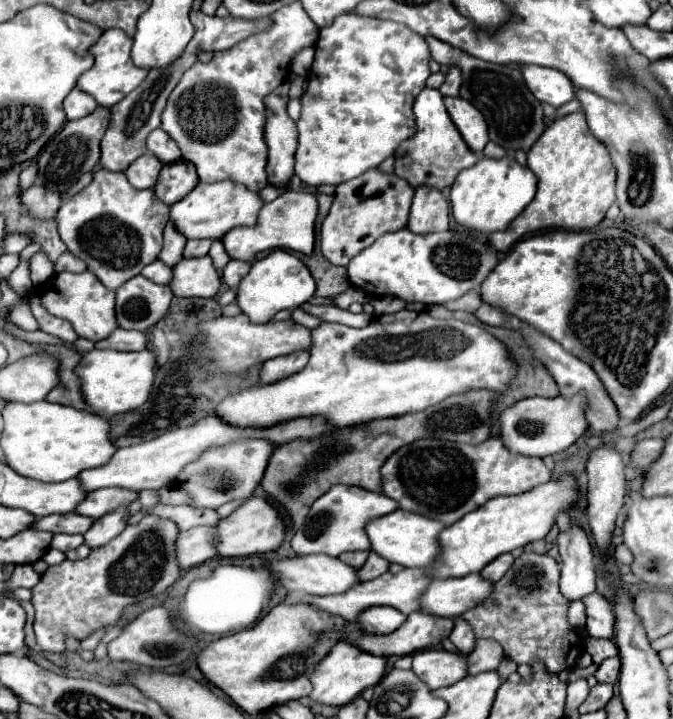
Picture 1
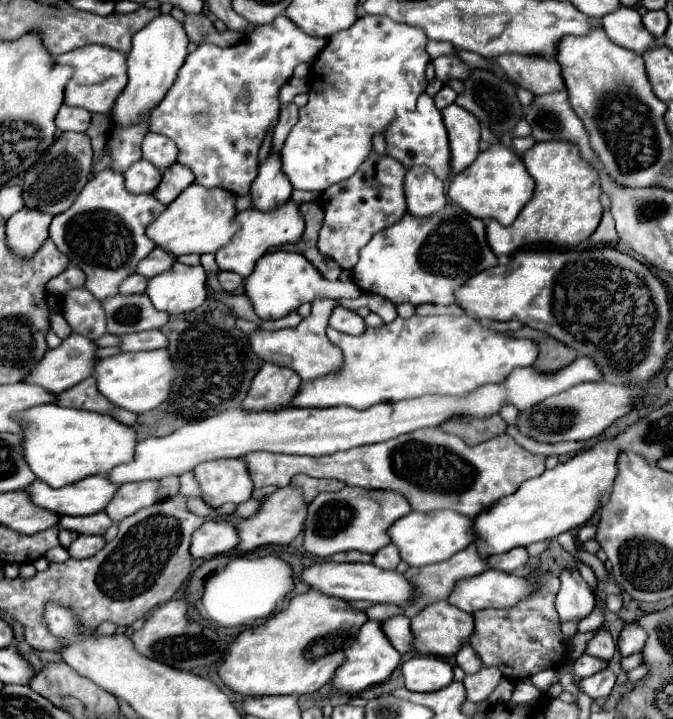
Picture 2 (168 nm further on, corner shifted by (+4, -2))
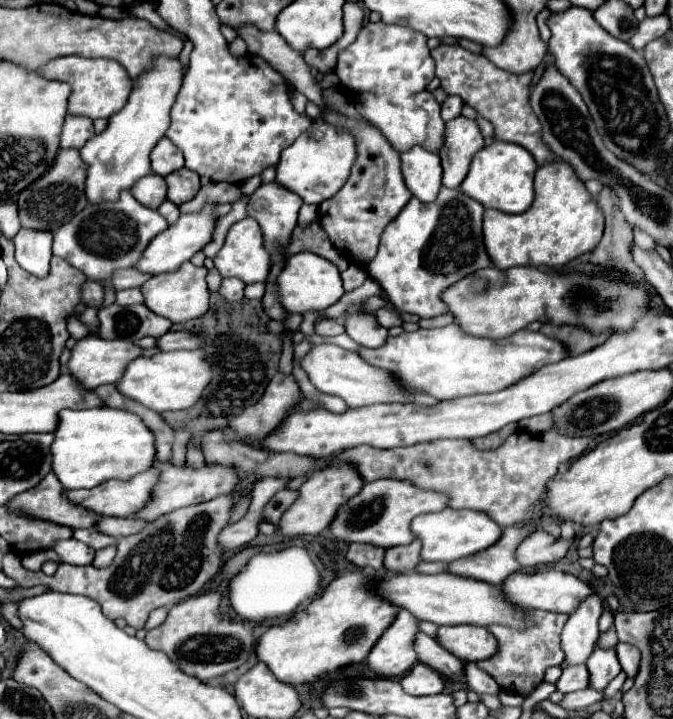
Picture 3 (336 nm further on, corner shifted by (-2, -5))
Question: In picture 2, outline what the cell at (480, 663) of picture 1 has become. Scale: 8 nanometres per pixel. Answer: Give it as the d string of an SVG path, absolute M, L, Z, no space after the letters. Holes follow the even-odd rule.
M482 666L476 674L468 674L464 678L468 700L470 702L486 700L490 692L496 688L496 684L500 682L500 678L502 678L502 672L498 668L488 668L488 666Z

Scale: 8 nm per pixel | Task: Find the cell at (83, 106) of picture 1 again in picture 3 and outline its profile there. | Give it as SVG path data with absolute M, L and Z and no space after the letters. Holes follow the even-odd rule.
M68 115L64 129L62 129L60 147L62 149L80 149L92 137L94 137L94 127L92 127L90 119Z

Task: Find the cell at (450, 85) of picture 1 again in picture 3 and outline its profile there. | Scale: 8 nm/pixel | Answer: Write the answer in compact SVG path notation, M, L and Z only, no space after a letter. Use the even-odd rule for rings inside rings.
M448 97L444 103L442 103L442 119L444 121L450 121L450 119L454 119L454 117L458 117L460 115L460 111L462 111L462 99L460 97Z

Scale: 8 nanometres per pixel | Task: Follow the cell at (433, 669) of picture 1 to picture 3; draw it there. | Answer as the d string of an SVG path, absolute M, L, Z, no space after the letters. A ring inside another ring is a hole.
M416 663L406 675L400 677L400 685L408 695L436 695L444 689L444 677L432 667Z

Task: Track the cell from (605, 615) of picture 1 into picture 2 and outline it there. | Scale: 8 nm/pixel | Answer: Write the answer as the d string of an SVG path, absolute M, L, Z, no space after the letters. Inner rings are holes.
M600 626L600 628L594 632L592 640L588 640L584 654L590 654L590 656L596 656L596 658L610 660L612 654L614 654L614 650L616 650L616 644L614 644L610 632L608 632L604 626Z

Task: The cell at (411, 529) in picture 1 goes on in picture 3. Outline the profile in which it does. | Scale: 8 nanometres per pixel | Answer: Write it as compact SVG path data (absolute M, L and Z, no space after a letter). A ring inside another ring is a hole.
M450 507L438 513L418 515L412 521L412 531L422 541L422 561L444 561L444 563L452 563L454 559L462 559L466 555L484 551L490 545L494 545L502 535L498 523L494 523L488 515L484 515L484 511L450 509Z

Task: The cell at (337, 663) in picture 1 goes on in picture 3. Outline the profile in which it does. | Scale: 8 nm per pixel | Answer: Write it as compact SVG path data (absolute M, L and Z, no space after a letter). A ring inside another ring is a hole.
M400 609L394 623L386 629L366 659L376 675L400 677L418 661L414 651L414 641L420 633L418 623L420 619L410 615L410 611Z

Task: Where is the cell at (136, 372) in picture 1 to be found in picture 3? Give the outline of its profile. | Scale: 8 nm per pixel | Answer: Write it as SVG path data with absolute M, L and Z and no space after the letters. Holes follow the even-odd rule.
M168 351L156 353L150 357L138 357L128 367L124 377L116 383L116 387L130 399L140 401L150 409L178 411L188 409L202 397L202 391L208 387L212 375L212 365L204 351Z

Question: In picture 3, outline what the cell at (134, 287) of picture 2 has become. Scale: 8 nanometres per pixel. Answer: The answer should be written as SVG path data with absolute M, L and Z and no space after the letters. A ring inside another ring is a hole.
M124 289L124 291L116 291L116 303L122 305L122 307L142 303L142 299L144 299L144 297L142 297L140 289Z

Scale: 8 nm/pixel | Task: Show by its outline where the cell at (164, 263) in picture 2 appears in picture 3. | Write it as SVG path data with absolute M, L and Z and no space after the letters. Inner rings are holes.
M122 269L122 271L114 271L114 275L110 277L110 285L118 291L118 289L140 287L146 279L150 279L150 275L140 273L136 269Z

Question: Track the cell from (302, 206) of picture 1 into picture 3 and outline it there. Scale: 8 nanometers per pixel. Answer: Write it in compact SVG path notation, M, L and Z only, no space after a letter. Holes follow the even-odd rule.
M246 217L234 223L224 247L214 257L220 275L234 275L244 283L262 283L270 269L270 255L264 249L262 231L256 219Z

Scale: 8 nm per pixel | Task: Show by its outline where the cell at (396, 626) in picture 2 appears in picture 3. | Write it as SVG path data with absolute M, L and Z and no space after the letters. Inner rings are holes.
M424 633L418 635L416 653L424 665L442 673L442 677L446 677L448 681L464 681L464 665L466 663L462 659L458 659L456 655L452 655L450 651L446 651L436 639L432 639Z

